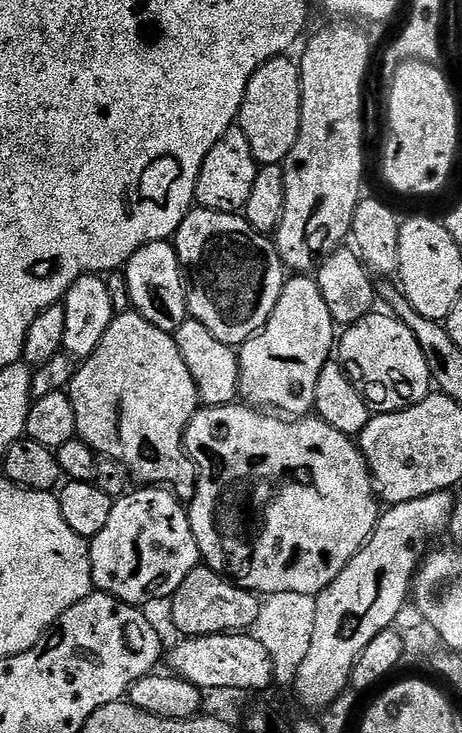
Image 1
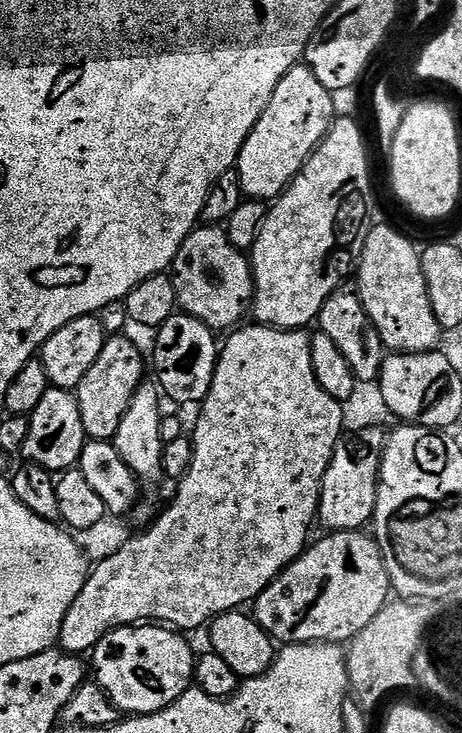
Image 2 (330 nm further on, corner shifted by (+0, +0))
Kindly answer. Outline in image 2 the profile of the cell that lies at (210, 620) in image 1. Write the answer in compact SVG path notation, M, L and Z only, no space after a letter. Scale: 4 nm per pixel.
M357 530L355 532L329 531L327 534L324 534L328 536L322 537L317 544L315 541L311 546L305 548L304 553L296 561L288 565L275 580L272 580L270 586L266 586L266 590L262 590L262 594L254 602L254 609L256 608L254 619L262 626L262 630L272 637L273 641L279 642L284 646L290 644L343 645L345 642L351 641L352 637L357 636L362 630L366 630L366 626L370 626L370 622L374 622L374 618L384 609L385 604L389 603L392 583L386 574L386 562L380 557L380 548L376 544L375 539L369 533L367 536L366 533L367 531L364 530Z

